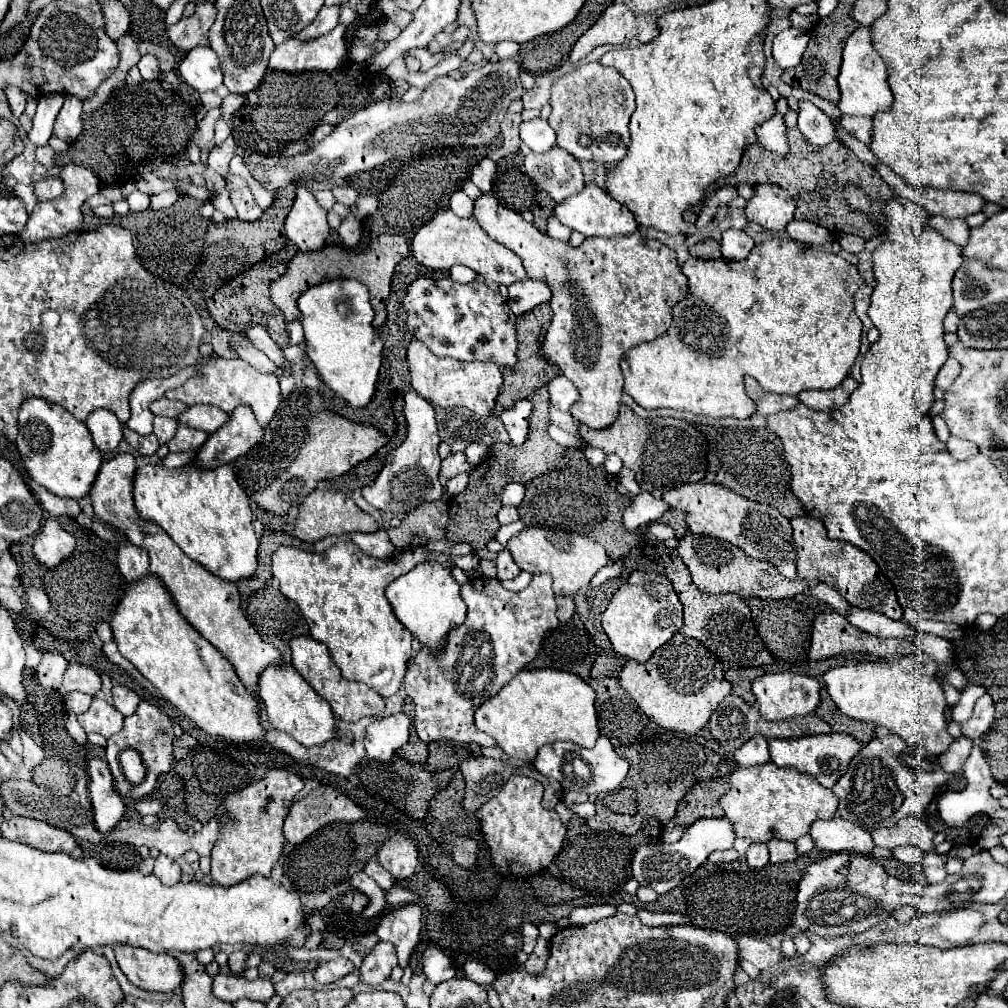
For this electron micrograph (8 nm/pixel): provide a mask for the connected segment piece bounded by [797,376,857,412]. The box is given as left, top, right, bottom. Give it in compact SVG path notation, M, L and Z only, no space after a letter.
M849 376L835 390L827 390L827 392L821 392L821 390L809 392L807 390L807 392L801 392L797 398L805 406L809 406L811 410L817 410L817 412L835 412L835 410L839 410L849 400L849 396L851 396L851 392L855 388L857 388L857 382Z

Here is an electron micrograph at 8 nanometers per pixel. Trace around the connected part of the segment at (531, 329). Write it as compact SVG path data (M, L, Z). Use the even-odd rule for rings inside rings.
M537 306L535 310L517 318L517 342L519 342L517 364L513 368L503 368L501 370L505 384L501 386L501 392L499 392L497 400L529 398L535 390L539 390L541 386L547 386L549 380L559 374L559 370L551 362L547 362L547 358L543 358L543 352L541 352L541 342L543 342L545 332L551 324L551 318L553 318L553 314L551 314L549 306Z

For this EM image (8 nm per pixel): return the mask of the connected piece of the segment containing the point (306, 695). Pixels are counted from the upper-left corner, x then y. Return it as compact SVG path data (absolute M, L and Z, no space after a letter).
M267 666L259 674L259 690L257 690L261 702L265 704L265 712L273 712L273 726L293 736L303 746L315 746L329 738L333 738L335 732L335 716L331 714L331 706L301 678L301 674L291 666Z

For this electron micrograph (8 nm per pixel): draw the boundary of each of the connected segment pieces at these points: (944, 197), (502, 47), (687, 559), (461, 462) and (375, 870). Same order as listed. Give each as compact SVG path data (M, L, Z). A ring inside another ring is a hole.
M881 162L877 164L879 176L895 188L897 196L903 196L919 206L923 206L929 214L937 214L943 218L965 218L969 214L975 214L981 210L985 204L979 194L969 194L969 192L953 192L953 190L939 190L939 188L913 188L903 182L891 168L883 166Z
M501 42L501 44L495 46L495 52L497 52L499 60L507 60L507 58L513 58L519 52L519 44L515 44L515 42Z
M687 532L683 538L679 538L677 552L679 552L681 560L685 562L685 566L689 568L693 584L705 594L735 592L735 594L749 596L749 598L795 598L793 594L809 592L807 580L795 578L791 582L785 576L781 576L777 572L777 568L771 566L769 562L753 560L753 558L745 556L743 550L739 550L723 540L715 540L711 536L699 536L699 534Z
M463 452L451 454L447 460L441 462L441 476L445 476L447 480L455 478L461 472L469 472L469 470L473 470L473 466L467 462L467 458L465 458Z
M373 860L373 862L367 862L367 866L365 866L365 874L367 876L371 876L383 890L389 890L395 882L393 882L393 876L377 862L377 860Z

